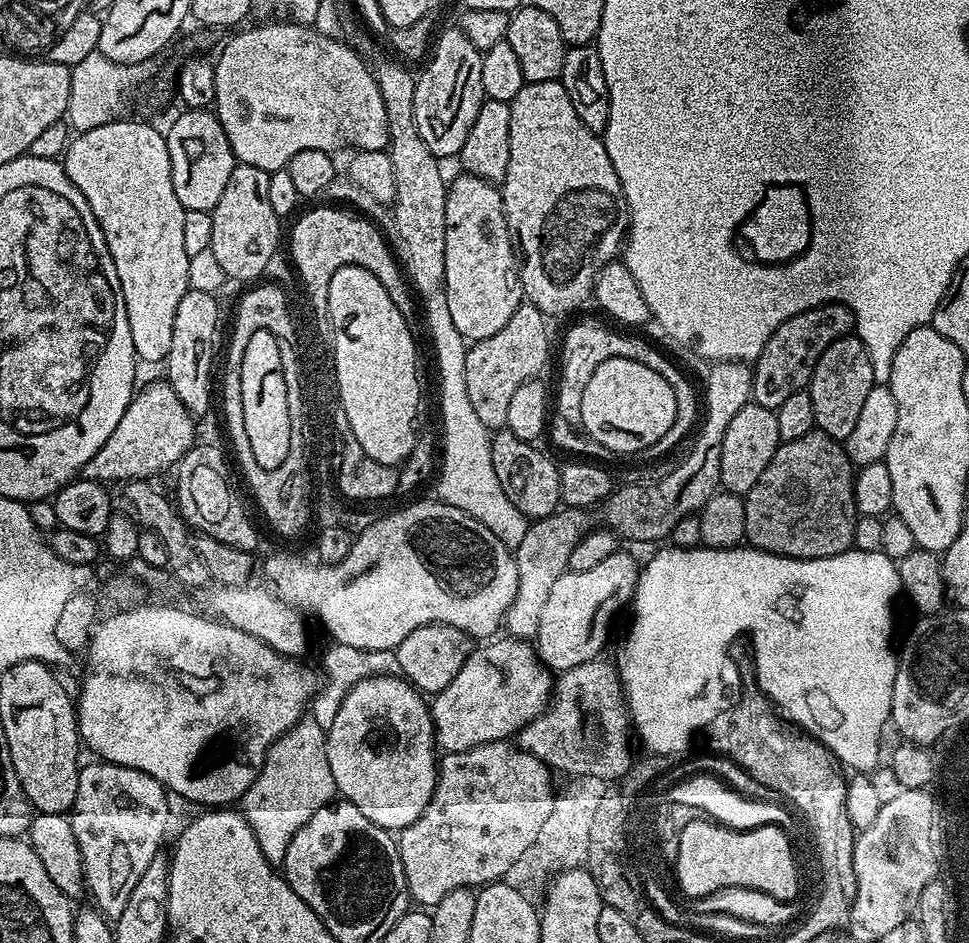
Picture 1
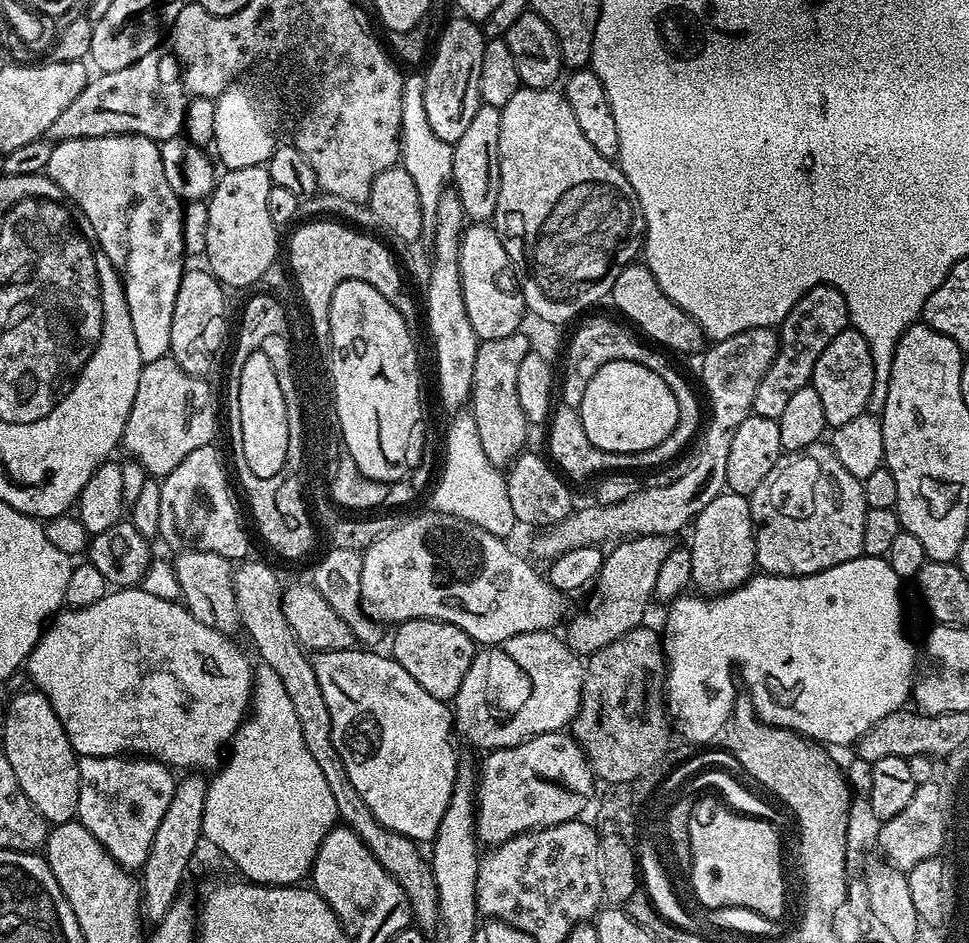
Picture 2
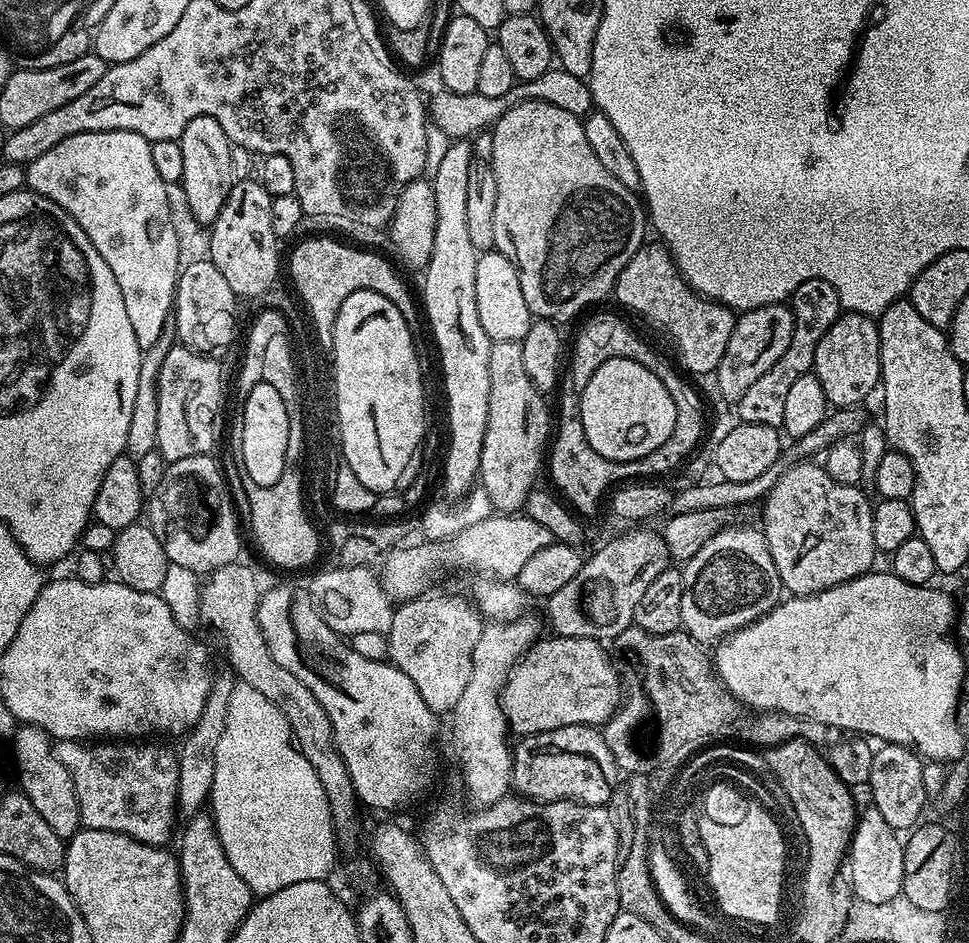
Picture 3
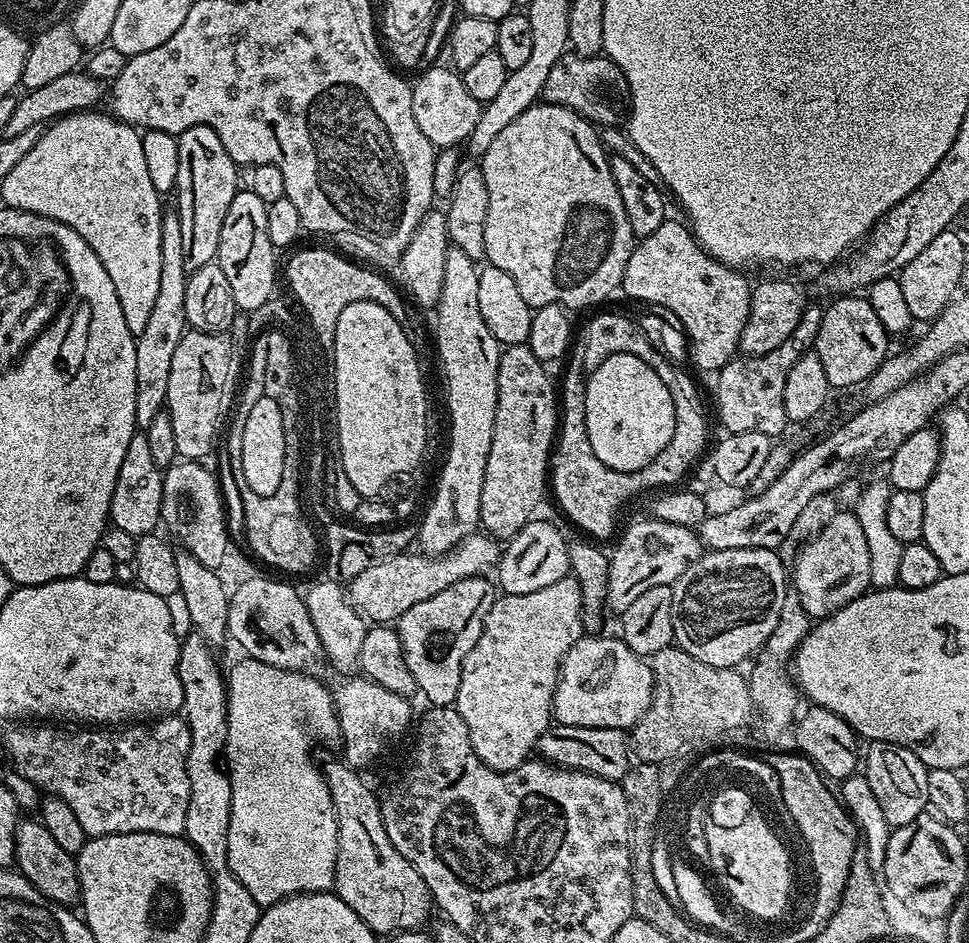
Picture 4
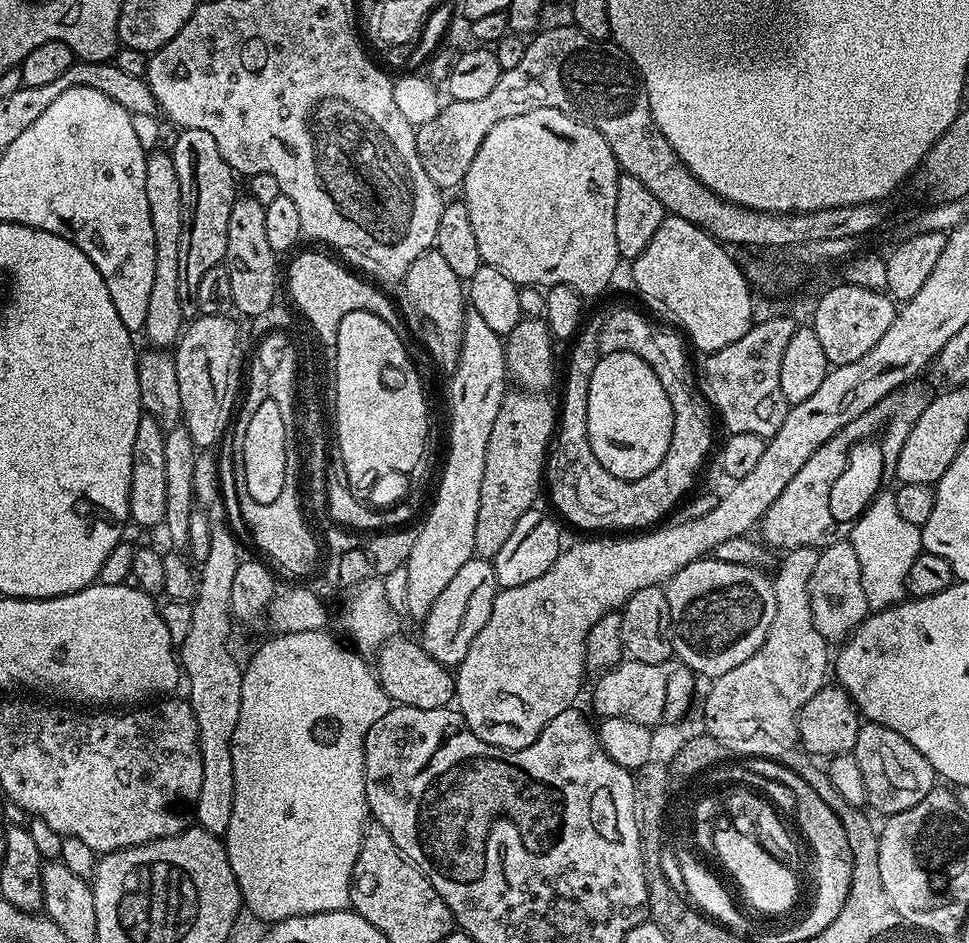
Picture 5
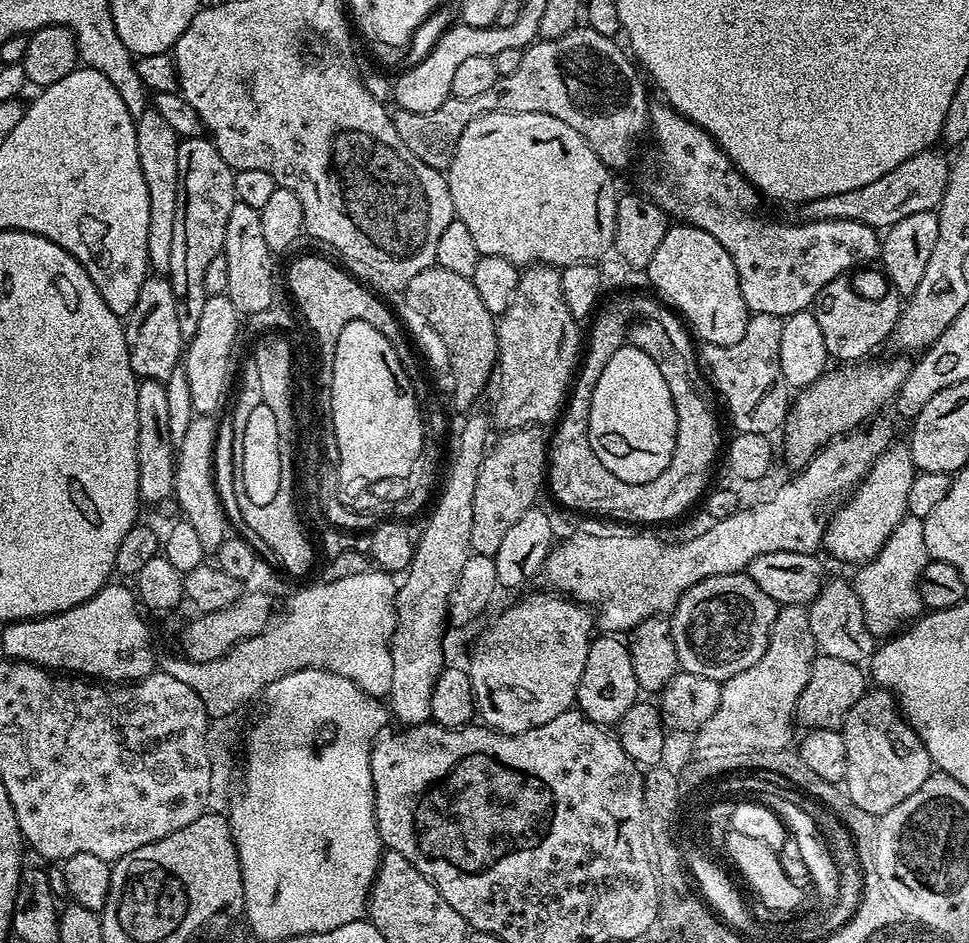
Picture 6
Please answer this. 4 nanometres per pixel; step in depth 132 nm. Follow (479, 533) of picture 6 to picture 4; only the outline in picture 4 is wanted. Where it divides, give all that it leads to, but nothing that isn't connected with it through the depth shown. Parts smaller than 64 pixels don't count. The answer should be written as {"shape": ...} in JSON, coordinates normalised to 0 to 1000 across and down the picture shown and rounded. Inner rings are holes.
{"shape":[[[544,364],[540,365],[525,365],[523,368],[517,372],[516,383],[514,384],[514,418],[512,419],[512,438],[510,439],[510,456],[508,457],[508,463],[506,464],[506,481],[502,486],[502,498],[499,499],[499,506],[497,507],[497,524],[495,525],[495,555],[494,559],[498,561],[501,565],[507,566],[509,569],[515,571],[517,574],[523,575],[527,573],[530,566],[535,566],[535,562],[539,562],[539,558],[543,558],[545,552],[550,550],[554,546],[553,538],[557,534],[557,529],[560,528],[561,522],[563,526],[563,519],[568,513],[568,485],[570,483],[570,476],[572,474],[572,468],[576,461],[576,416],[572,410],[572,403],[570,407],[570,403],[568,400],[561,396],[561,390],[563,390],[562,383],[556,382],[555,380],[551,380],[551,375],[545,369]]]}

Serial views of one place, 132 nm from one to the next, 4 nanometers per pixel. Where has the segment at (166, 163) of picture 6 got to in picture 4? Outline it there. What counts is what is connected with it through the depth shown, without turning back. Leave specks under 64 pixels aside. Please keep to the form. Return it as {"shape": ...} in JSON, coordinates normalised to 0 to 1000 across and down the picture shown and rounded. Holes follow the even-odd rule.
{"shape":[[[180,223],[169,225],[167,233],[167,292],[163,294],[163,317],[147,354],[140,357],[138,375],[138,443],[141,455],[153,454],[173,427],[175,383],[194,348],[192,341],[192,274],[188,262],[186,229]]]}

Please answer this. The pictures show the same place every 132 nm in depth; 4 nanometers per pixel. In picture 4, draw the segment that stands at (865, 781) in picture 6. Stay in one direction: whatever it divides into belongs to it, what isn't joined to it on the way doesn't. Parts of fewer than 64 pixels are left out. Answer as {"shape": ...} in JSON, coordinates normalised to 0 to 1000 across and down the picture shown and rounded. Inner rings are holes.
{"shape":[[[901,785],[895,790],[894,801],[890,806],[890,822],[898,829],[898,838],[902,838],[902,846],[906,846],[906,855],[910,855],[910,863],[914,863],[914,872],[921,878],[935,876],[935,872],[943,872],[943,867],[955,864],[959,856],[957,844],[957,823],[949,805],[937,793],[918,787]]]}

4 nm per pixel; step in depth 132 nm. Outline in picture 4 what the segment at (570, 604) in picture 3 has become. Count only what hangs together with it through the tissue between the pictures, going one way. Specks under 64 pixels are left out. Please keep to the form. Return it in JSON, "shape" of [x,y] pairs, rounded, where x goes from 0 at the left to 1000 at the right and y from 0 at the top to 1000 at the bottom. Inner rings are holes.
{"shape":[[[667,549],[656,551],[644,565],[639,565],[640,574],[636,582],[631,582],[627,595],[627,639],[626,644],[642,651],[646,643],[651,643],[654,634],[671,621],[687,621],[697,619],[698,614],[710,603],[713,598],[720,596],[729,582],[722,576],[722,569],[715,561],[708,558],[696,557],[692,554]]]}

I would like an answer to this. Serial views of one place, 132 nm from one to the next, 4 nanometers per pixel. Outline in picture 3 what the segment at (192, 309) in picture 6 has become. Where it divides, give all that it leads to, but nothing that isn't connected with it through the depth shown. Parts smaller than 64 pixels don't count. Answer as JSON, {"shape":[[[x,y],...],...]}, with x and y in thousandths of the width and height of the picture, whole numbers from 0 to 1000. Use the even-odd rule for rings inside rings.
{"shape":[[[205,123],[192,134],[192,138],[186,144],[188,155],[188,189],[192,204],[192,211],[196,218],[196,225],[209,240],[217,240],[225,231],[233,210],[237,206],[241,194],[239,187],[239,161],[241,155],[233,146],[233,138],[221,129],[216,123]]]}

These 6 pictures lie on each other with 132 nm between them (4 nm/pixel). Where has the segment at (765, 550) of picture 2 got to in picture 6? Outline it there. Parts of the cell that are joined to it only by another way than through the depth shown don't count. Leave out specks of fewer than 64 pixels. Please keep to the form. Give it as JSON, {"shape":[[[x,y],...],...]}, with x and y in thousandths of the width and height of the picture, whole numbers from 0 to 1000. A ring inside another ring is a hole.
{"shape":[[[856,614],[850,625],[833,642],[836,655],[836,672],[840,672],[843,688],[857,698],[869,698],[889,706],[895,705],[906,686],[905,676],[898,672],[894,664],[894,651],[890,651],[890,638],[882,622],[871,615]]]}

